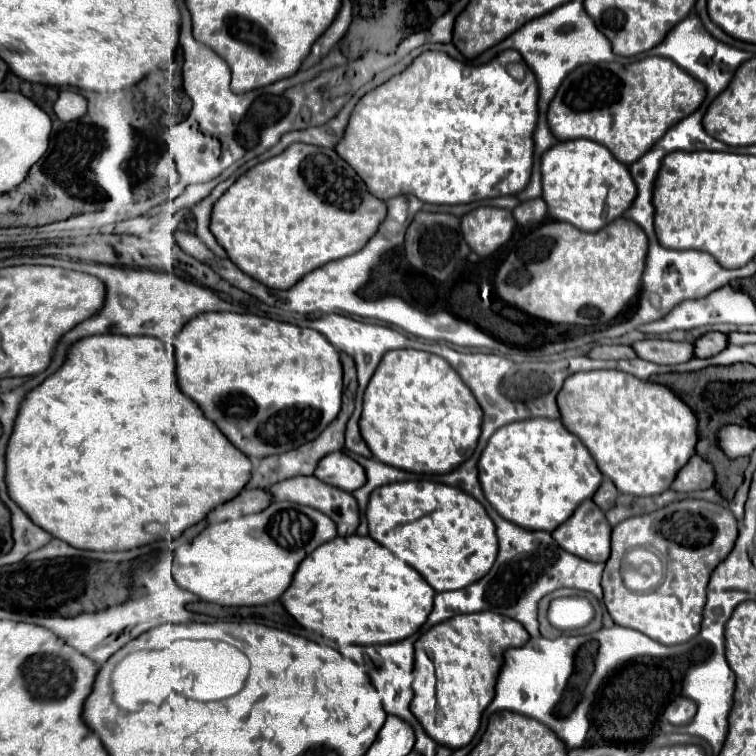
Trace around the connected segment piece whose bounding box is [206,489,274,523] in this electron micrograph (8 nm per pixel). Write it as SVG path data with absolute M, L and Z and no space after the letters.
M246 489L242 495L238 495L236 499L220 505L218 509L214 509L208 515L208 523L214 521L226 521L226 519L234 519L234 517L242 517L242 515L250 515L250 513L260 513L264 511L274 499L270 497L270 493L266 489Z

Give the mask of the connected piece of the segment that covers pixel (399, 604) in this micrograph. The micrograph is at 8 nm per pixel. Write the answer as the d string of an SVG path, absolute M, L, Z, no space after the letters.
M336 537L302 561L290 591L282 595L286 611L306 629L340 645L382 645L414 635L434 607L436 591L420 573L372 537Z

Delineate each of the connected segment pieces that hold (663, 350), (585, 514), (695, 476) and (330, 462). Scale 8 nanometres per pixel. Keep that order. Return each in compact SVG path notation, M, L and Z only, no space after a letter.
M644 339L632 345L638 357L658 363L658 365L676 365L686 363L694 357L694 343L678 343L678 341L664 341L664 339Z
M584 501L574 515L562 523L556 531L554 531L554 539L558 541L558 545L564 545L566 551L586 559L586 561L594 561L594 563L606 563L610 557L610 535L612 535L612 525L606 519L606 513L594 505L594 501Z
M694 455L690 463L686 465L686 469L682 469L682 473L678 473L678 477L674 479L672 489L674 491L704 491L714 487L714 481L716 481L716 473L712 463Z
M342 451L326 455L318 463L316 477L320 481L326 481L328 485L336 485L336 487L346 489L346 491L356 491L366 483L364 467Z

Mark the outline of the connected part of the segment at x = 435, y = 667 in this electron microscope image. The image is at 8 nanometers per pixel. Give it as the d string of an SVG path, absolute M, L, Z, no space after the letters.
M480 611L470 615L456 615L444 623L430 627L418 641L416 641L416 663L414 663L414 699L412 699L412 713L422 723L426 733L434 737L434 741L450 747L460 749L466 747L480 729L480 719L484 709L494 699L494 685L498 679L498 671L504 663L504 651L510 647L522 647L528 643L528 631L514 619L492 613Z

